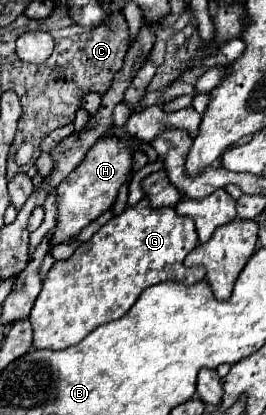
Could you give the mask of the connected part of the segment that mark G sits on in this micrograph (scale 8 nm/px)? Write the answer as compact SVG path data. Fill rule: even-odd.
M141 198L135 206L129 206L123 214L111 218L105 226L101 226L89 242L81 244L73 252L69 260L53 264L47 278L43 280L43 290L37 296L29 316L35 348L63 350L67 346L75 346L97 326L125 316L145 288L165 280L185 282L189 270L183 266L183 260L197 246L197 242L195 224L191 218L179 216L173 208L151 208L149 200Z

